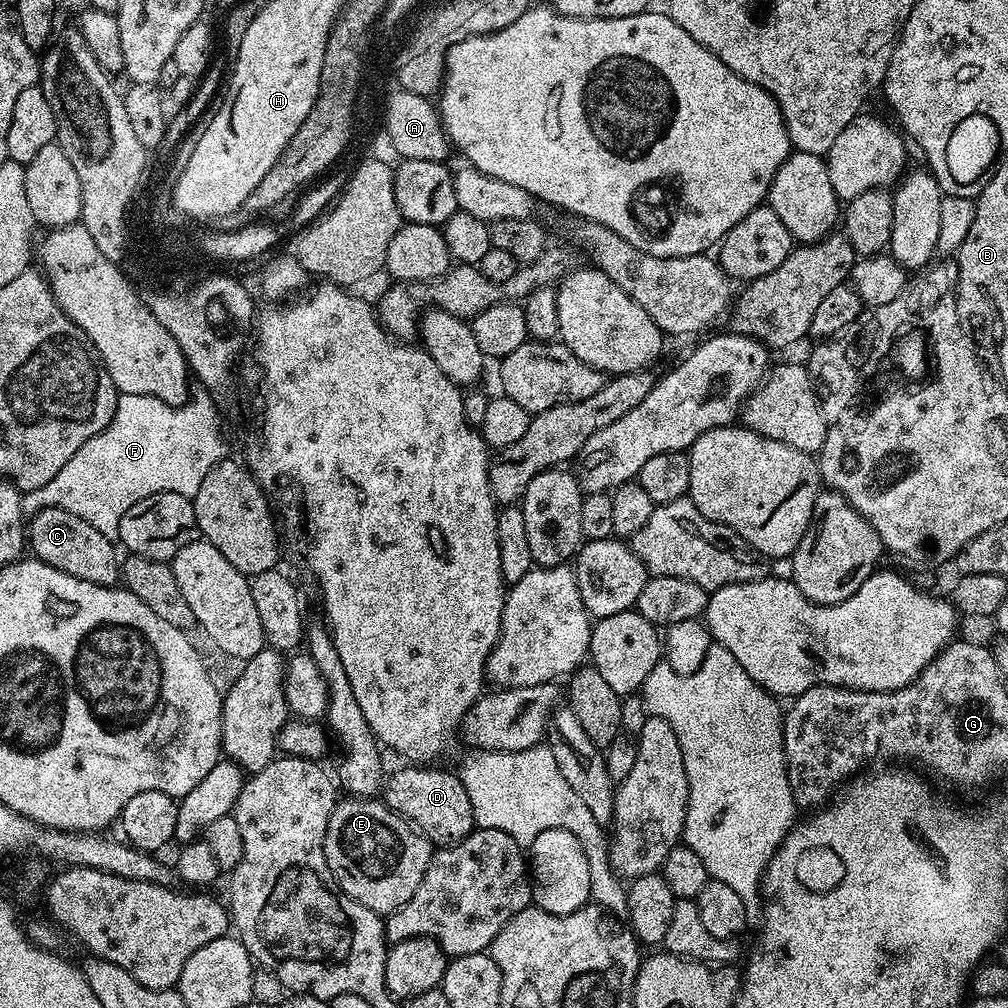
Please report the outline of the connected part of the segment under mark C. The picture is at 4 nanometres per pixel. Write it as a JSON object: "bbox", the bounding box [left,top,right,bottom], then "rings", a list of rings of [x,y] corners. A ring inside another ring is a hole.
{"bbox":[26,508,122,587],"rings":[[[47,508],[31,517],[26,524],[26,540],[30,545],[31,555],[35,559],[54,566],[54,570],[62,570],[66,574],[74,574],[74,578],[82,578],[86,582],[113,587],[121,579],[122,564],[116,560],[117,545],[107,540],[90,522],[82,522],[78,514],[70,514],[70,510]]]}

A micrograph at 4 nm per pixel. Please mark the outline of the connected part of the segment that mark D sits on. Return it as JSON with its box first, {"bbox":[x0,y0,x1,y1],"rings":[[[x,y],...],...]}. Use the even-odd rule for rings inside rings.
{"bbox":[382,766,474,846],"rings":[[[404,766],[396,773],[385,779],[382,789],[382,799],[390,810],[398,813],[403,820],[407,820],[417,832],[421,832],[425,838],[436,846],[457,844],[462,838],[466,838],[474,830],[472,807],[470,798],[466,795],[466,786],[462,786],[459,775],[455,771],[443,772],[440,766]]]}

